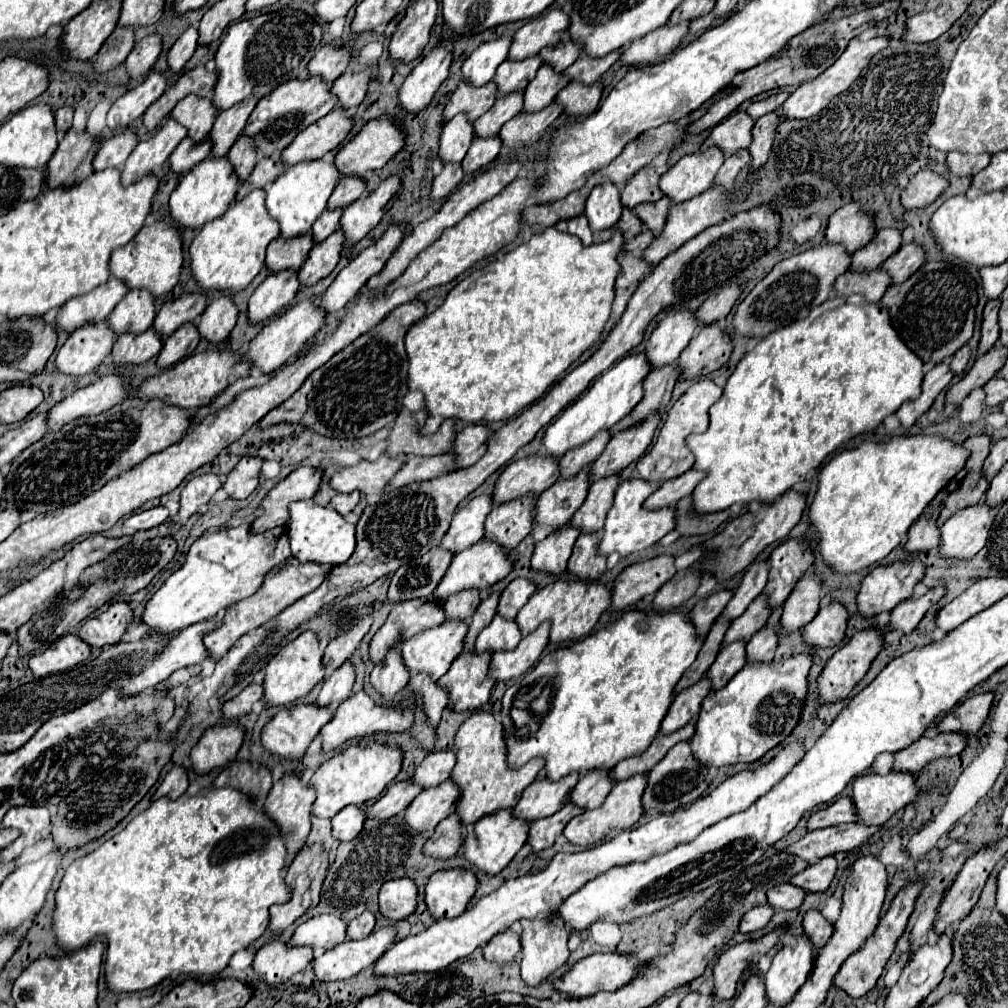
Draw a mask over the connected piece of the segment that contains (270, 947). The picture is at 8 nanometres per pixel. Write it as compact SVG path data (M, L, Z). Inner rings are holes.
M271 942L257 950L253 958L253 970L267 986L285 984L293 974L303 970L313 960L309 946L287 948L285 942Z

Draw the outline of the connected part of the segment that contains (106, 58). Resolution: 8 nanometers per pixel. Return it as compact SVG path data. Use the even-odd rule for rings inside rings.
M115 28L93 60L93 70L105 74L117 68L133 50L133 28Z

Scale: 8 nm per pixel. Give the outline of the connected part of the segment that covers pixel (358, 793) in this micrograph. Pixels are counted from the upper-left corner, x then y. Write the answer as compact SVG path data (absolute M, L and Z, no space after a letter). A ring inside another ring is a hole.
M371 744L371 746L351 746L345 752L323 762L311 776L309 786L317 792L317 798L311 806L311 814L317 818L333 818L341 808L377 798L385 786L397 776L401 768L401 750L395 744Z

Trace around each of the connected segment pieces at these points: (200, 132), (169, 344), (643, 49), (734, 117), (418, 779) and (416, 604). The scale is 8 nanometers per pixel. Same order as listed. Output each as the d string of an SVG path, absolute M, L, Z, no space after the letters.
M187 96L185 100L181 100L173 112L169 116L173 116L173 120L177 120L181 126L187 128L187 136L191 140L205 140L209 136L209 130L215 122L215 116L219 112L213 108L209 98L199 98L199 96Z
M195 324L181 326L175 334L171 334L165 340L165 344L163 344L163 348L161 348L159 356L157 356L157 368L167 370L175 362L191 356L195 352L199 340L201 338L199 338L199 332L197 332L197 326Z
M679 24L675 28L657 28L643 36L641 40L631 42L629 48L621 54L621 66L645 66L655 64L657 60L665 60L673 50L677 50L681 38L687 34L687 24Z
M735 112L711 130L711 134L703 142L701 150L709 148L709 146L719 146L729 156L729 154L737 152L739 148L747 148L753 138L751 136L753 124L755 124L755 120L747 112Z
M439 750L427 754L427 758L417 766L411 782L419 784L421 788L431 788L441 782L445 782L451 776L451 770L455 766L455 754L453 750Z
M407 600L403 604L393 606L389 618L373 636L369 646L369 660L373 664L381 664L393 644L403 642L417 632L429 630L435 624L443 624L443 608L437 602L429 600Z

